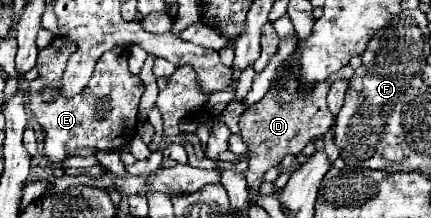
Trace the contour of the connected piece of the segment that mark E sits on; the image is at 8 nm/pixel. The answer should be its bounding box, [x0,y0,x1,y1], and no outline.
[29,43,145,163]

